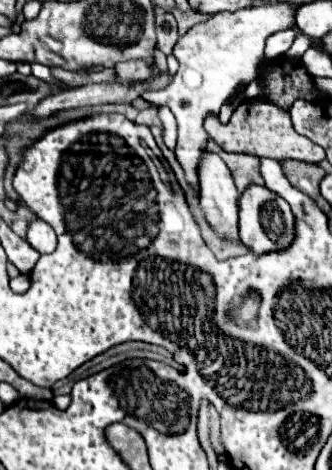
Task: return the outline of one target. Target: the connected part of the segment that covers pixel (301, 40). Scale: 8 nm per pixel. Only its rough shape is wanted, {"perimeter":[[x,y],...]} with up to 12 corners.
{"perimeter":[[297,36],[285,56],[301,58],[310,47],[309,36]]}

